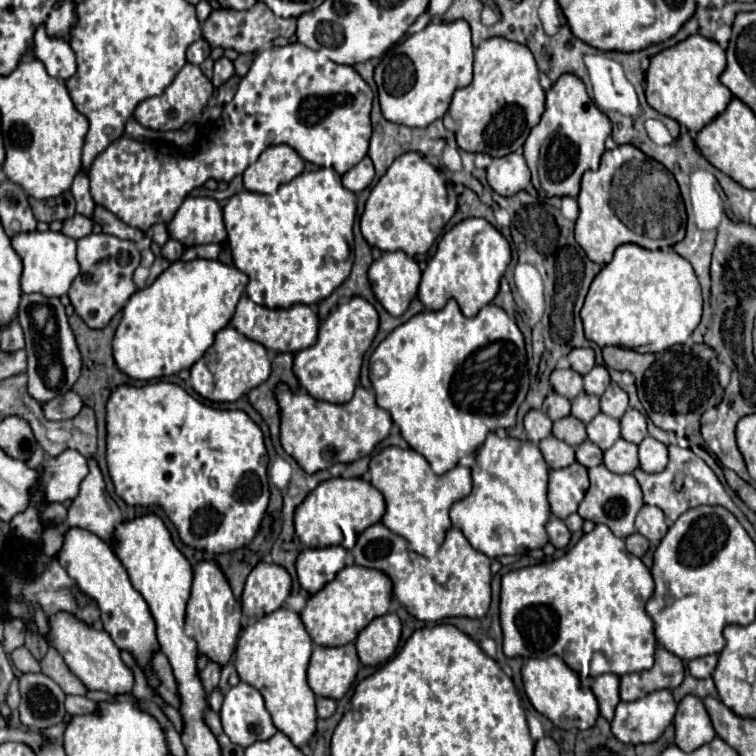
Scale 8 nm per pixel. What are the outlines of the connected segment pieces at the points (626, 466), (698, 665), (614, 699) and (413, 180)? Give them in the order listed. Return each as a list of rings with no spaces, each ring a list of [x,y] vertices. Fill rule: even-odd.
[[[622,438],[604,452],[604,466],[616,474],[628,474],[638,468],[638,446]]]
[[[710,654],[710,656],[702,656],[702,658],[694,658],[688,662],[688,670],[694,678],[708,678],[718,662],[718,654]]]
[[[602,674],[602,676],[596,676],[590,680],[590,688],[600,704],[600,714],[606,720],[614,718],[614,708],[620,702],[618,684],[620,684],[620,678],[614,674]]]
[[[406,152],[394,160],[394,164],[372,188],[360,218],[360,230],[370,246],[384,252],[402,250],[408,256],[426,254],[444,224],[452,218],[454,210],[456,206],[448,200],[446,182],[440,172],[418,152]]]

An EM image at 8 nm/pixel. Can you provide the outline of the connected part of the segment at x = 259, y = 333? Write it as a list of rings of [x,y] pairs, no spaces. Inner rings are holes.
[[[246,294],[240,298],[236,314],[230,324],[238,332],[242,332],[246,338],[260,342],[262,346],[266,346],[268,350],[274,350],[274,352],[292,352],[294,354],[298,350],[304,350],[316,342],[316,334],[318,334],[318,314],[312,306],[294,304],[290,308],[270,310],[266,306],[254,304]]]

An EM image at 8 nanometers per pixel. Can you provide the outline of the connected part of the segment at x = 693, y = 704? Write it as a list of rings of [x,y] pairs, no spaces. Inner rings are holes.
[[[696,696],[682,698],[682,702],[678,704],[678,712],[674,716],[674,726],[676,726],[676,746],[684,752],[698,750],[716,736],[710,716],[702,700]]]

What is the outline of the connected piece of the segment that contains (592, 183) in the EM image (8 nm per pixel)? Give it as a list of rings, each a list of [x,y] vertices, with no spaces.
[[[630,144],[606,150],[600,168],[584,172],[578,204],[576,240],[586,256],[598,264],[608,264],[620,244],[632,242],[650,250],[670,248],[686,232],[684,204],[670,188],[668,170]]]

